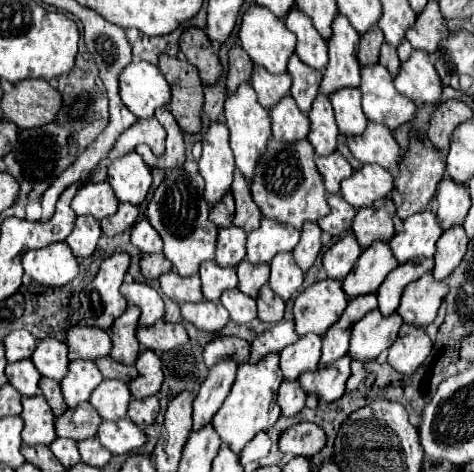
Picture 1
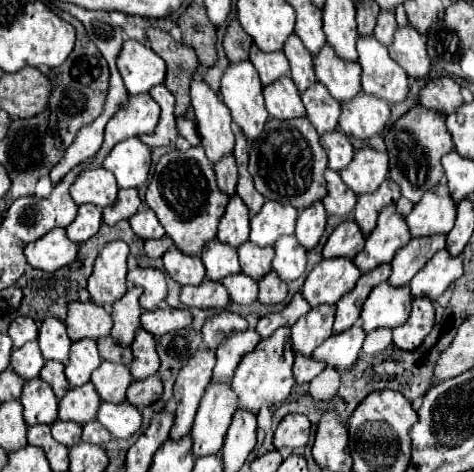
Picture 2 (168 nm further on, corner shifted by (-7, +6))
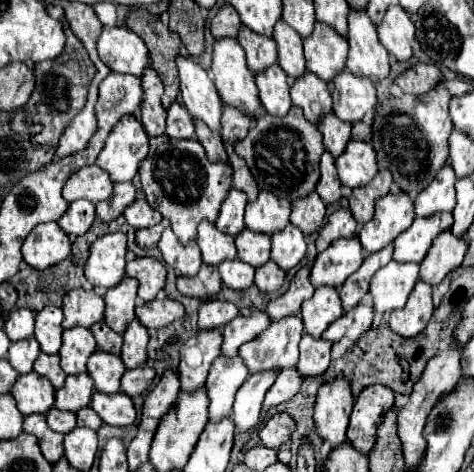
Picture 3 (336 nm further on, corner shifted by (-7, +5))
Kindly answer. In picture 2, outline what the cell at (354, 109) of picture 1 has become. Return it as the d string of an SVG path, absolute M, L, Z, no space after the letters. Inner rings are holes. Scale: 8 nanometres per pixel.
M323 45L317 55L313 55L315 61L315 75L317 81L321 81L329 93L339 101L349 101L361 91L361 69L353 61L343 61L331 49L331 45Z

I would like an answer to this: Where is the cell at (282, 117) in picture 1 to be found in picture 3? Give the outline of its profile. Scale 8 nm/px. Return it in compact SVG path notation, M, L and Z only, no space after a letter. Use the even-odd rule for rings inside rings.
M279 64L271 66L271 70L265 70L263 74L255 76L257 88L259 88L259 98L263 102L263 108L273 114L273 116L285 116L293 102L291 102L291 86L287 80L287 74Z

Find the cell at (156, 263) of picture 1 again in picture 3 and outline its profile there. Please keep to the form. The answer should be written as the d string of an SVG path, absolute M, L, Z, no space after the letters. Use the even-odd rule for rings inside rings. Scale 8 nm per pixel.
M163 220L159 226L153 226L153 228L147 228L147 230L137 230L137 232L135 232L137 244L139 244L141 248L153 248L153 246L157 246L157 242L159 242L159 238L161 238L161 234L163 234L163 230L165 230L167 226L169 226L169 222Z

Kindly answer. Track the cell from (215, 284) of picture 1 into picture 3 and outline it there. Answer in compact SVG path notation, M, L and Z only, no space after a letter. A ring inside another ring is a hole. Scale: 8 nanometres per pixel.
M211 222L199 224L197 244L201 248L203 262L209 266L219 266L223 260L235 260L237 258L233 238L227 234L219 234L215 224L211 224Z

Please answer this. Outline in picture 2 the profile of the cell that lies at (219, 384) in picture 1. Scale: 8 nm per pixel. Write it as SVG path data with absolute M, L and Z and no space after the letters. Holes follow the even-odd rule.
M245 329L243 333L233 333L219 345L217 349L217 365L213 371L213 381L225 381L231 379L241 357L255 349L255 345L261 341L259 333L255 329Z

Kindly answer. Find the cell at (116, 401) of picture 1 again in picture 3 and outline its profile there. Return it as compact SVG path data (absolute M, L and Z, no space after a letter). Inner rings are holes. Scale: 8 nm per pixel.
M97 350L87 362L87 372L95 382L95 390L103 394L117 394L121 390L121 378L125 370L127 368L119 356L103 350Z

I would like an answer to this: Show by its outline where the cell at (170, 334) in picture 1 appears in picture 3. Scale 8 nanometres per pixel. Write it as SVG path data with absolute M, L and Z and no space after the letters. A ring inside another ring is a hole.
M169 298L163 300L151 300L145 304L139 304L135 308L137 320L147 328L147 330L159 330L163 326L169 326L171 322L175 322L177 318L185 316L185 308Z

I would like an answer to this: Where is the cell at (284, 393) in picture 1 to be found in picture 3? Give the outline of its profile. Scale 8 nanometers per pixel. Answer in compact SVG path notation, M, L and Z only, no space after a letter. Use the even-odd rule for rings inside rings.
M307 334L299 342L299 374L303 378L309 376L321 376L329 368L329 352L331 352L331 342L327 340L315 340L307 338Z

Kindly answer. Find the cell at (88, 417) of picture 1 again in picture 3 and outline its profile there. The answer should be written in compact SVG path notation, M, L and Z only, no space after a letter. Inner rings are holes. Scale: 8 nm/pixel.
M89 374L67 376L63 390L57 390L55 394L55 408L65 412L79 412L89 406L93 392L95 388Z

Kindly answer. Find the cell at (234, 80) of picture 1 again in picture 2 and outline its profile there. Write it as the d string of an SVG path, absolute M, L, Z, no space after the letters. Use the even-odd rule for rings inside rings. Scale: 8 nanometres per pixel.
M233 19L225 31L225 37L223 37L223 49L225 49L227 59L231 63L247 61L251 43L253 43L253 39L245 33L245 29L239 25L239 21Z

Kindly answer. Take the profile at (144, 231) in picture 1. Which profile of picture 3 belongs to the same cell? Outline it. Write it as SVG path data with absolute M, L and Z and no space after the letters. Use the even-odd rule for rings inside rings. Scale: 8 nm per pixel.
M137 200L137 202L133 202L131 206L127 206L127 210L123 212L123 216L125 216L127 224L133 226L135 230L157 226L157 224L163 220L163 216L161 216L157 210L153 210L153 208L147 204L147 200Z

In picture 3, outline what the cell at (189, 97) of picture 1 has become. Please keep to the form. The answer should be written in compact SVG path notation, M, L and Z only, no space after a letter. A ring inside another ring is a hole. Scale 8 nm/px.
M131 10L127 16L127 26L147 44L151 50L151 66L159 74L159 78L165 84L163 94L163 106L169 108L177 96L179 96L179 72L177 72L177 56L183 46L179 34L171 32L159 18L141 12Z

